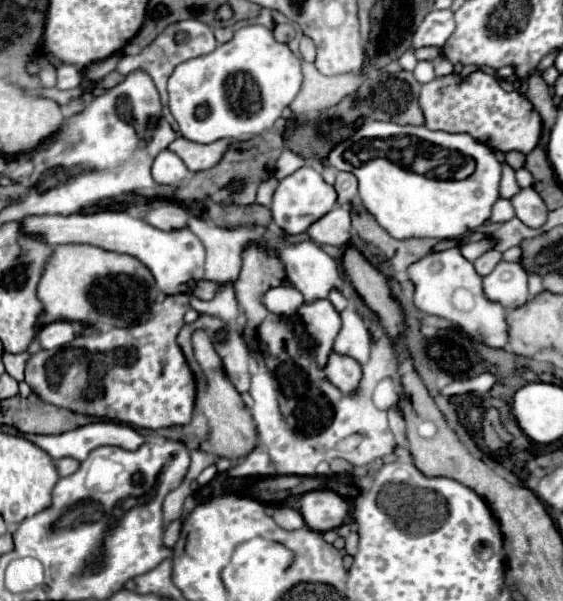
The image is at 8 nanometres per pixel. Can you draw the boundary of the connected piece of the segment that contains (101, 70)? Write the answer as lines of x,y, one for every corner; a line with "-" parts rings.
117,53
117,55
113,55
113,57
109,57
109,59
105,59
105,61
99,61
99,63
89,65
89,67
87,67
87,71
85,71
85,77
87,77
87,79
91,79
91,81
99,81
99,79
103,79
107,73
115,71
119,57
121,57
121,53

